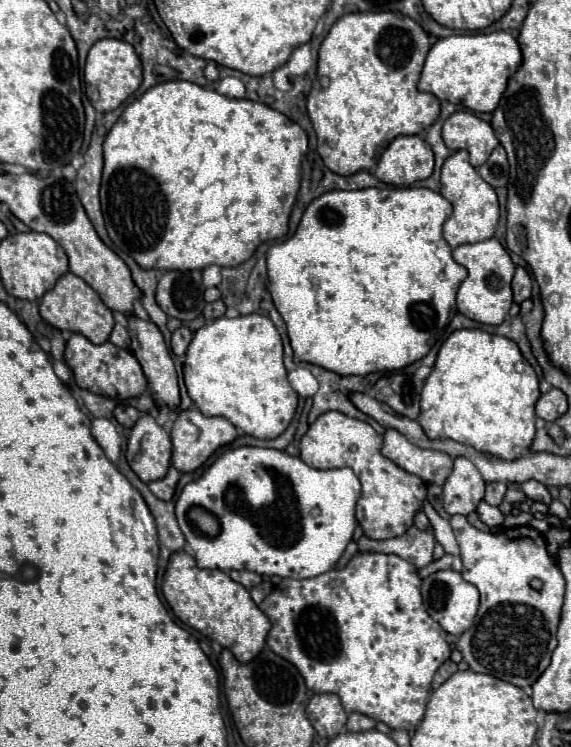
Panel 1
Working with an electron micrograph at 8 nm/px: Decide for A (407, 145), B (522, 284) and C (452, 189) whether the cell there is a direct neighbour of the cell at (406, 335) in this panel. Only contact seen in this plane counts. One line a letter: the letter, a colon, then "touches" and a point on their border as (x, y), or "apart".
A: touches (398, 186)
B: apart
C: touches (445, 219)

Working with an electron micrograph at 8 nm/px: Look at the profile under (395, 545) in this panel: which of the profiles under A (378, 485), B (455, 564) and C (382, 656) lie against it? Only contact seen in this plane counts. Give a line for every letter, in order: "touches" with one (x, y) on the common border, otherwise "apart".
A: touches (388, 538)
B: touches (424, 566)
C: touches (391, 554)

